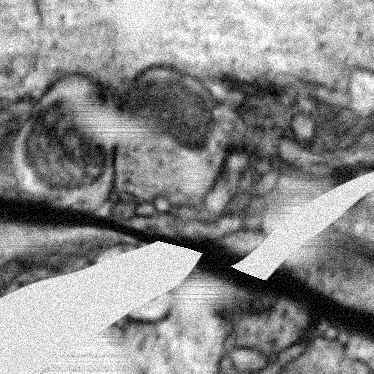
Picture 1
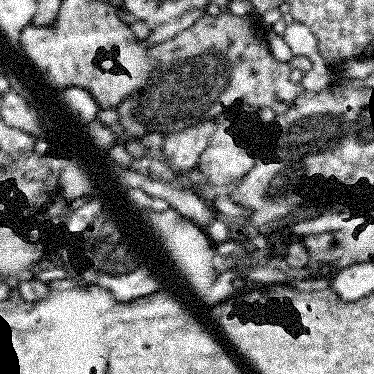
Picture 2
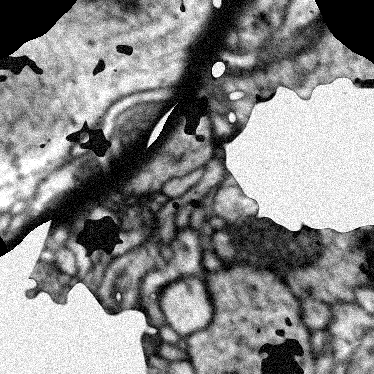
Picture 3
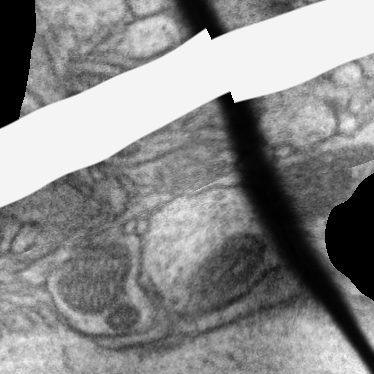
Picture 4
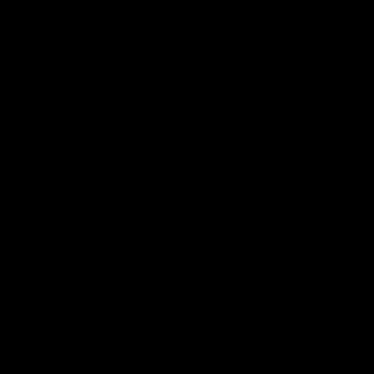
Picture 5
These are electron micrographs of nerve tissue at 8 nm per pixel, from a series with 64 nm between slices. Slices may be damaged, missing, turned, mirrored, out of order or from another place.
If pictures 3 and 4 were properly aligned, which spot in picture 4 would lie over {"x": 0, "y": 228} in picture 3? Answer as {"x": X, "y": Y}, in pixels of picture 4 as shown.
{"x": 20, "y": 304}

